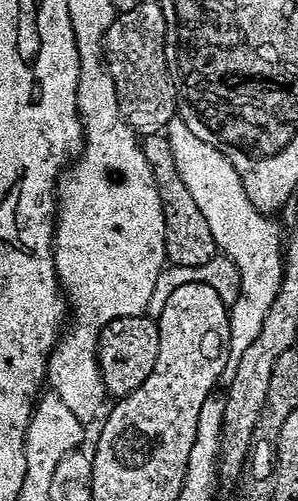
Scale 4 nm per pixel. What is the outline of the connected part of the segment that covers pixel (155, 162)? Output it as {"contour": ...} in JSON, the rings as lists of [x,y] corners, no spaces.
{"contour":[[[145,135],[140,140],[142,154],[146,154],[146,162],[150,162],[150,170],[154,174],[154,182],[158,186],[158,198],[162,202],[164,215],[164,255],[169,265],[178,268],[197,268],[210,262],[217,255],[214,234],[210,234],[210,225],[198,210],[186,182],[182,182],[182,174],[178,174],[178,166],[174,166],[174,153],[170,150],[167,135]]]}

